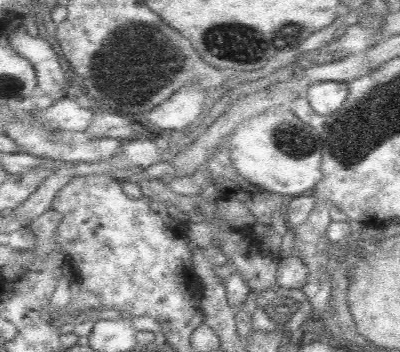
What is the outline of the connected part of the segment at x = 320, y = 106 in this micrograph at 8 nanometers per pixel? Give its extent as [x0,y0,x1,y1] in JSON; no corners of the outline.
[307,81,348,117]

